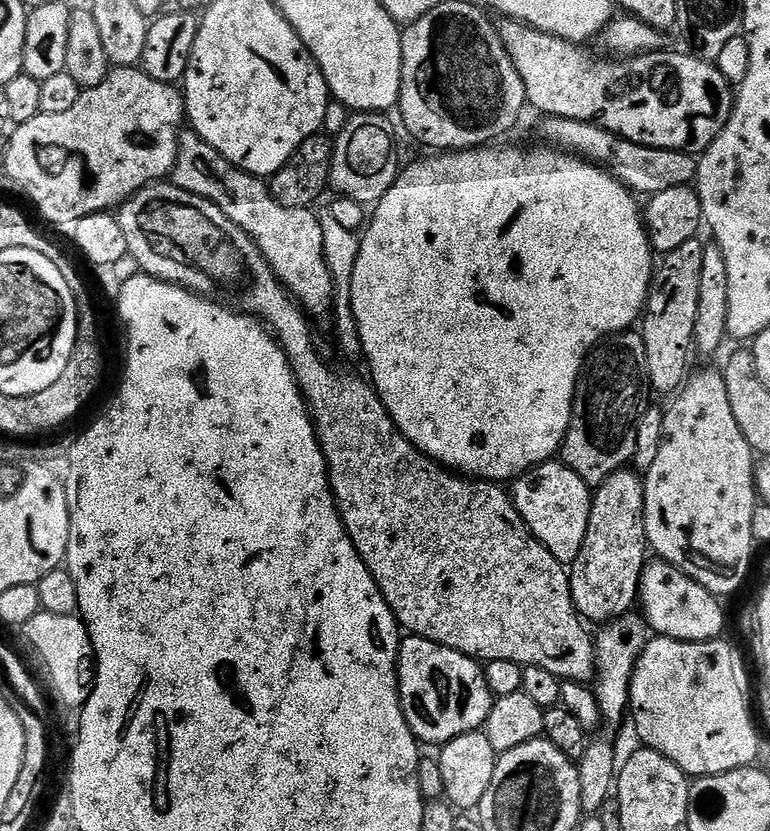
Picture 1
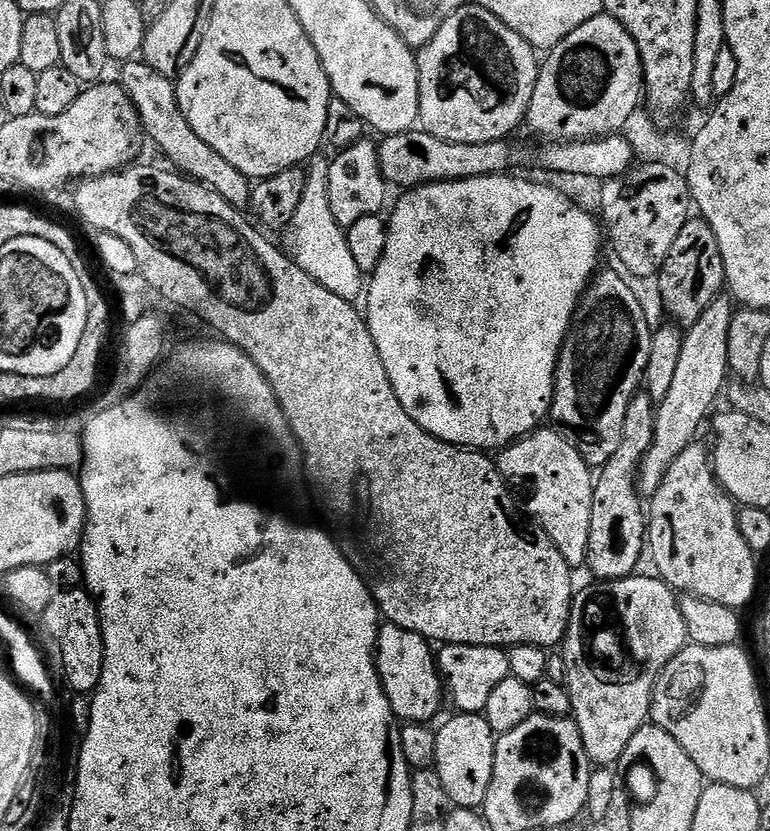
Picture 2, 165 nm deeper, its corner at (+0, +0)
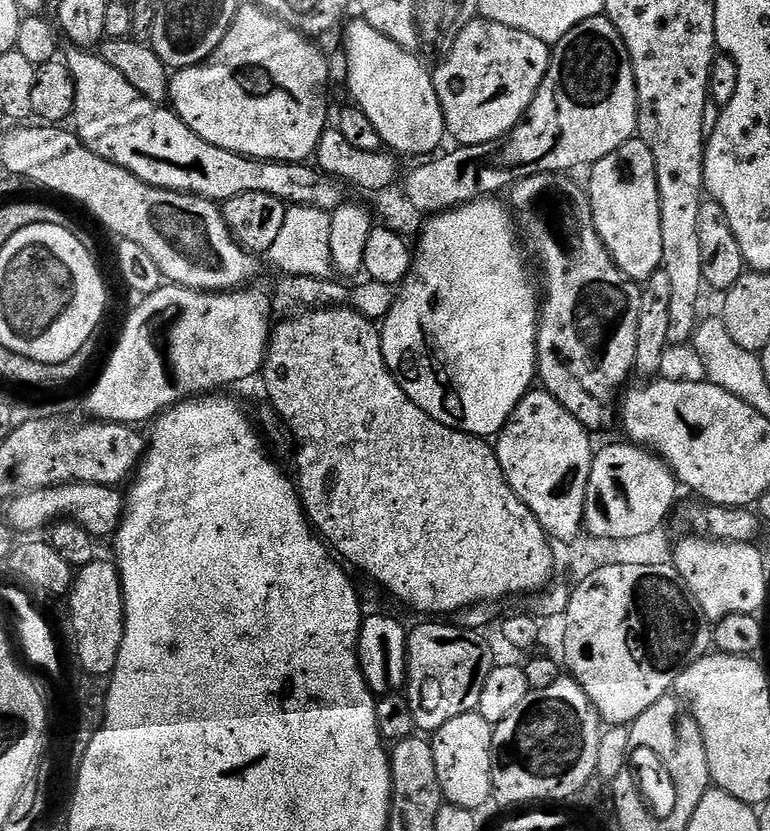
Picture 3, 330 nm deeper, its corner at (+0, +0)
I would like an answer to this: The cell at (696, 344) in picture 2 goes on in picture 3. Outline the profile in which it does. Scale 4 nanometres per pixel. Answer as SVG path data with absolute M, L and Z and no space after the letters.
M631 442L623 443L608 444L592 457L584 503L583 531L594 539L641 537L661 527L668 511L670 516L677 503L678 481L671 468L655 452Z

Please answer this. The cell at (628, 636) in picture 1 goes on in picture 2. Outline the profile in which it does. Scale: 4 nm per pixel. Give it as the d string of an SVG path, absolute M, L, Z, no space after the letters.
M635 574L623 577L621 580L606 580L603 582L592 582L589 588L584 588L575 593L572 597L572 609L570 610L570 622L564 635L562 651L564 651L564 672L568 675L566 687L570 694L572 703L571 719L575 720L578 730L582 734L582 744L586 746L586 754L591 758L593 765L602 768L612 768L619 765L622 754L626 746L630 746L630 738L638 734L638 730L643 724L649 723L650 713L652 710L652 691L656 685L656 679L666 670L666 666L671 660L678 655L682 649L688 647L688 631L686 630L686 618L682 618L680 609L680 600L677 593L665 584L661 579L644 578Z

